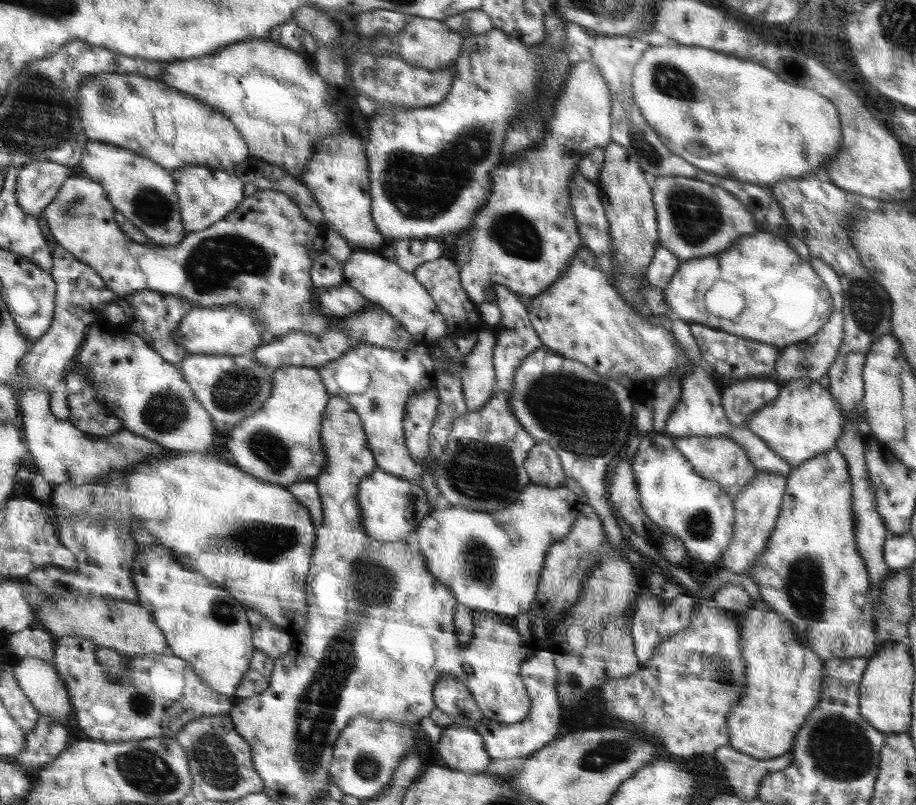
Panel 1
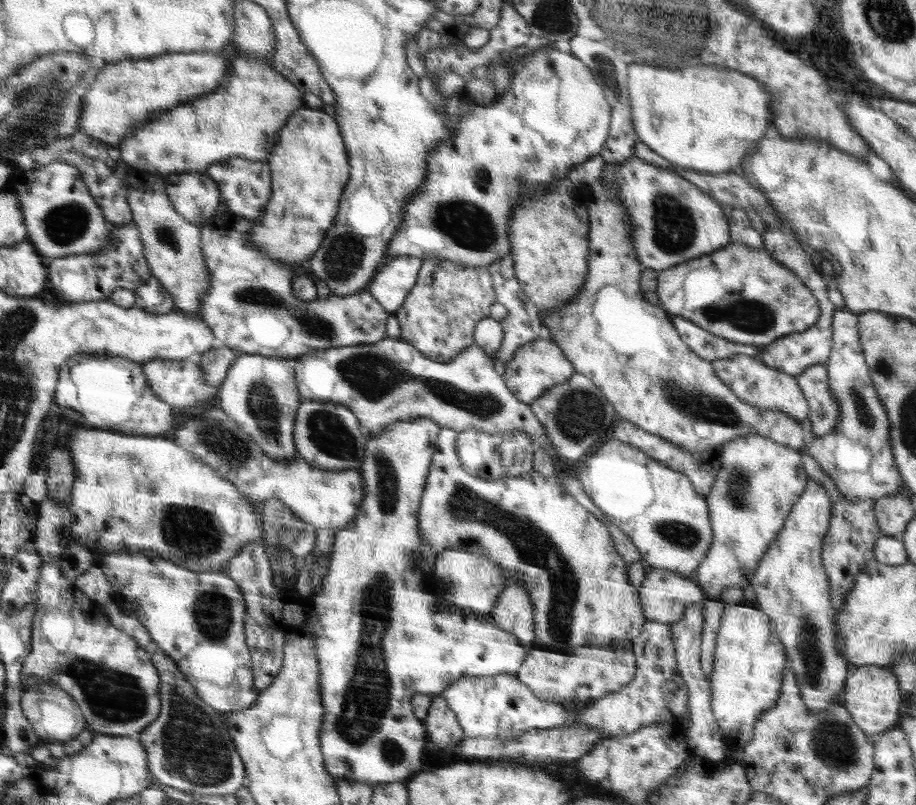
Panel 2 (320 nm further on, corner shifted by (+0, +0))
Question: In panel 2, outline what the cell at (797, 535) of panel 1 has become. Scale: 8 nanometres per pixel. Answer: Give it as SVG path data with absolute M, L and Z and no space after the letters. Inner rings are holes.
M808 478L802 496L794 504L777 537L769 544L749 582L754 588L758 609L773 621L774 633L784 645L788 664L797 678L801 699L810 714L816 714L833 706L835 698L839 698L844 692L845 680L852 670L835 643L837 609L832 606L829 596L829 576L821 564L823 538L827 535L831 516L832 504L828 493L813 478Z

